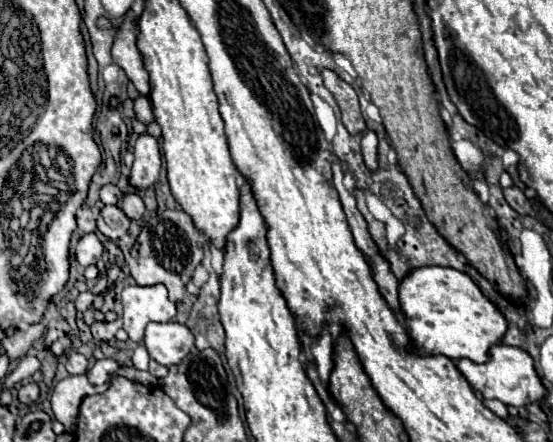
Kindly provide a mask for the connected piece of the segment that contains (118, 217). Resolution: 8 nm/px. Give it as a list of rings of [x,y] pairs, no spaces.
[[[106,205],[106,207],[100,211],[98,229],[100,229],[106,237],[110,237],[110,239],[122,237],[122,235],[128,231],[128,225],[130,225],[130,219],[126,217],[126,213],[124,213],[118,205]]]

